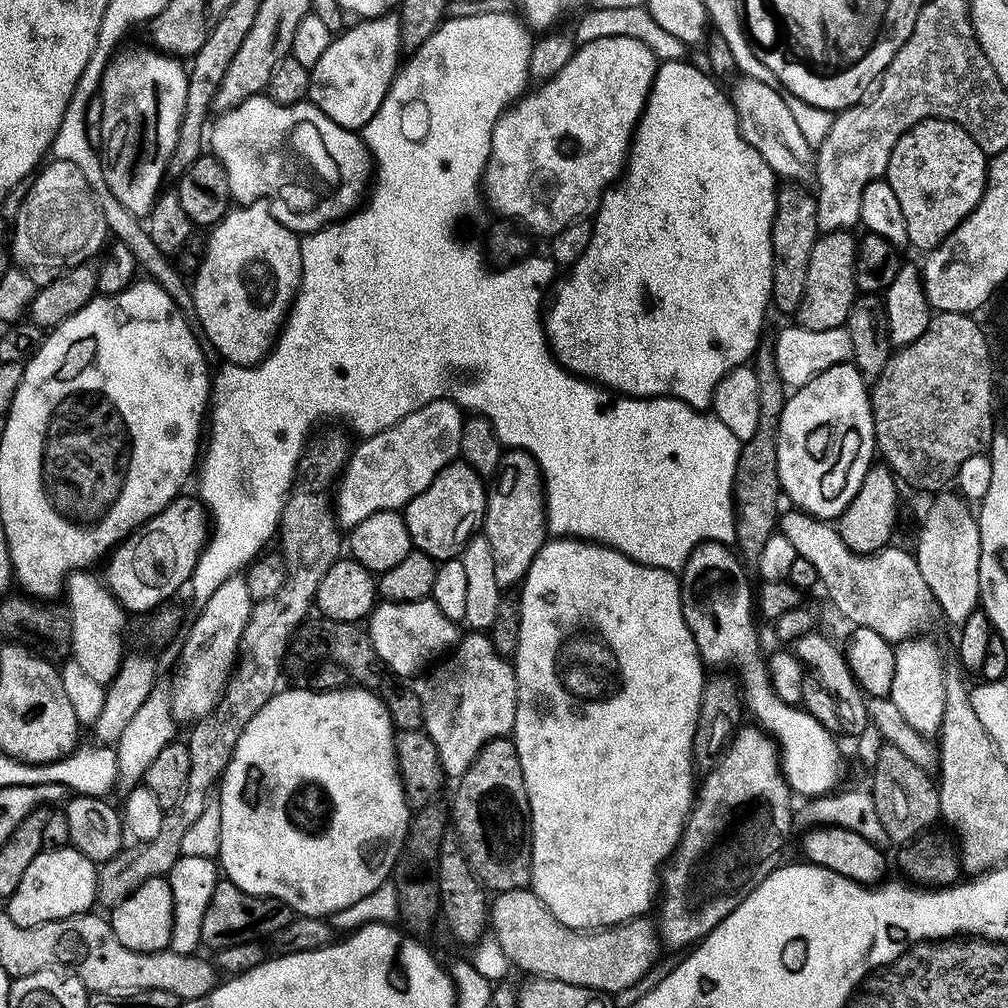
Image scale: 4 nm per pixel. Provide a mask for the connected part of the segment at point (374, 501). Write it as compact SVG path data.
M445 398L430 402L411 412L394 426L361 439L360 445L357 448L355 445L351 449L348 463L345 464L344 471L340 473L338 483L335 485L337 488L336 500L334 496L334 515L337 525L341 529L350 530L358 526L362 518L370 518L370 514L404 509L415 496L422 494L422 490L426 490L426 486L430 486L430 482L434 482L436 475L447 464L453 463L460 456L465 419L465 413L460 405L451 398Z

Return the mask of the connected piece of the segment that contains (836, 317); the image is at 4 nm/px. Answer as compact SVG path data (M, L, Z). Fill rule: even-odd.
M851 231L826 232L817 235L814 250L810 250L810 270L806 270L806 294L802 294L798 309L799 327L810 330L843 328L851 306L858 297L856 286L857 237Z

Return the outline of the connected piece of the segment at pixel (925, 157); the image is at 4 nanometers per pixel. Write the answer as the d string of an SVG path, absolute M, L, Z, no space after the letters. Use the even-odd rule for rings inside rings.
M923 120L898 138L886 179L902 206L911 247L937 248L976 209L988 181L988 162L978 142L952 120Z

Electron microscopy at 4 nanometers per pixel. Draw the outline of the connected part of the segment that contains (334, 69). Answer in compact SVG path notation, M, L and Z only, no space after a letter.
M385 14L361 19L353 28L345 27L333 38L330 46L326 46L326 51L322 53L322 58L318 58L318 62L310 69L307 99L315 108L322 110L322 114L326 114L330 122L338 122L338 126L343 128L363 130L370 118L378 114L386 94L392 89L392 82L396 79L398 65L401 63L400 56L402 57L399 15Z

